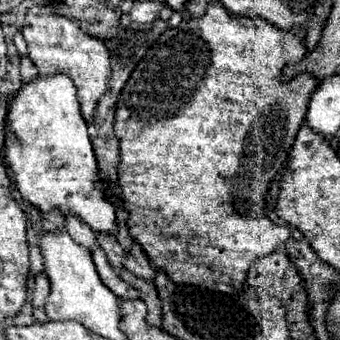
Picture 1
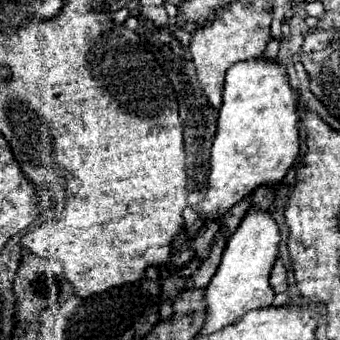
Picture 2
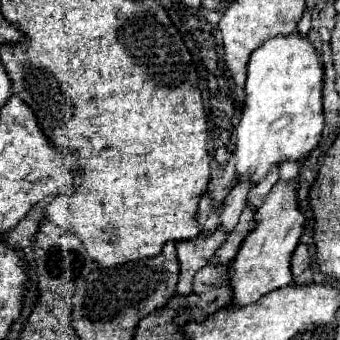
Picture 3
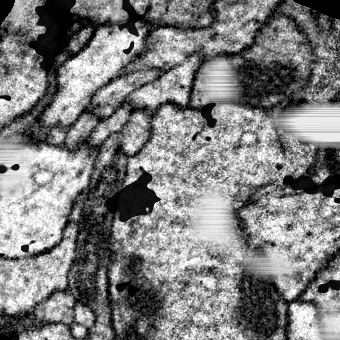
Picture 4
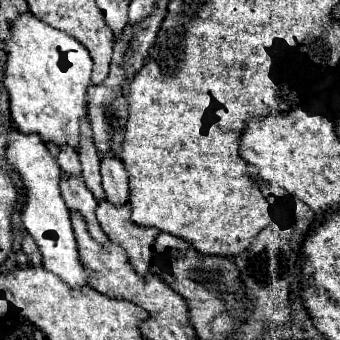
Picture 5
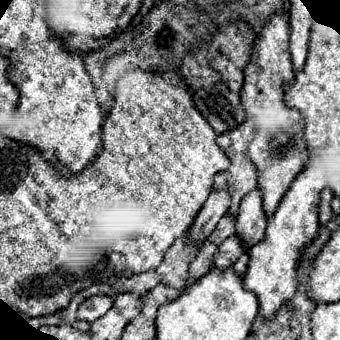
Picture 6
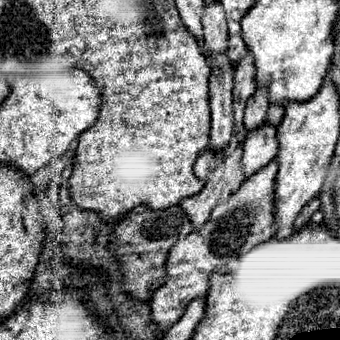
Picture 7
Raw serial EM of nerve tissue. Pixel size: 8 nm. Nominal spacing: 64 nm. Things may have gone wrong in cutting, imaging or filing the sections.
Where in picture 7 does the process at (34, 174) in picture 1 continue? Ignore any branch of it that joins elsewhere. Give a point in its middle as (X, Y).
(289, 31)

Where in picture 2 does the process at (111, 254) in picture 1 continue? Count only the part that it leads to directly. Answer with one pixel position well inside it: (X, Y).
(205, 239)

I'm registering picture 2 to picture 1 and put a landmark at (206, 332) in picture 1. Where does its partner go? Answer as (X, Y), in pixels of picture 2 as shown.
(110, 337)

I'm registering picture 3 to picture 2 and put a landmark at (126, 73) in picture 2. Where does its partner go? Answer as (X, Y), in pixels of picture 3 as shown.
(152, 52)

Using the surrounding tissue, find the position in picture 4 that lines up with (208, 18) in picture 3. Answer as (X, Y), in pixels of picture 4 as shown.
(78, 296)

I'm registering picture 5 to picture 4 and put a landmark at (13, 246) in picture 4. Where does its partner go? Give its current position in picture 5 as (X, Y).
(52, 40)

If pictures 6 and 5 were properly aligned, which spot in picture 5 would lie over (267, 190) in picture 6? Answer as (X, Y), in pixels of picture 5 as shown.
(81, 218)

